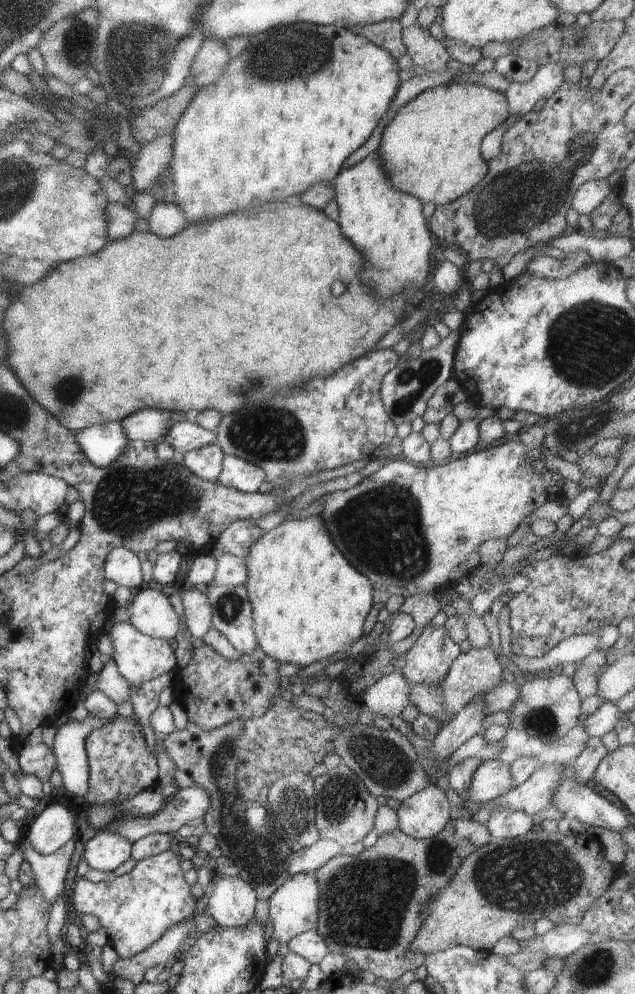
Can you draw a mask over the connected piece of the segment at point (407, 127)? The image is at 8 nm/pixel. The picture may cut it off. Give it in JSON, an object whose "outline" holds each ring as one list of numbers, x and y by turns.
{"outline":[[480,83,436,86,394,112,376,154,396,190,416,196,423,203,450,204,486,176,488,161,480,152,482,139,509,116,508,100,502,92]]}

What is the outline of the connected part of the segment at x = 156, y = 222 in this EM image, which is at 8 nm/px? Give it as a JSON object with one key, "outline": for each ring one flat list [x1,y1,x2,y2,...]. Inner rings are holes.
{"outline":[[155,202,148,218,149,230,162,238,178,234,188,225,186,214,174,202]]}

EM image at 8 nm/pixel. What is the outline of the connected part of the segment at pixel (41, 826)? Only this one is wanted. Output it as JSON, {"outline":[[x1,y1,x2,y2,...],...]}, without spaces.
{"outline":[[47,801,33,818,23,836,42,855,52,854,74,836,74,816,61,804]]}

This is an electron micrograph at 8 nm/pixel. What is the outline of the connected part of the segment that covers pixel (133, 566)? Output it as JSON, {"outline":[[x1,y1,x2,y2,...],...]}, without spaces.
{"outline":[[124,547,113,548,105,557,105,578,112,580,118,587,142,588,145,582,142,578,142,567,135,552]]}

